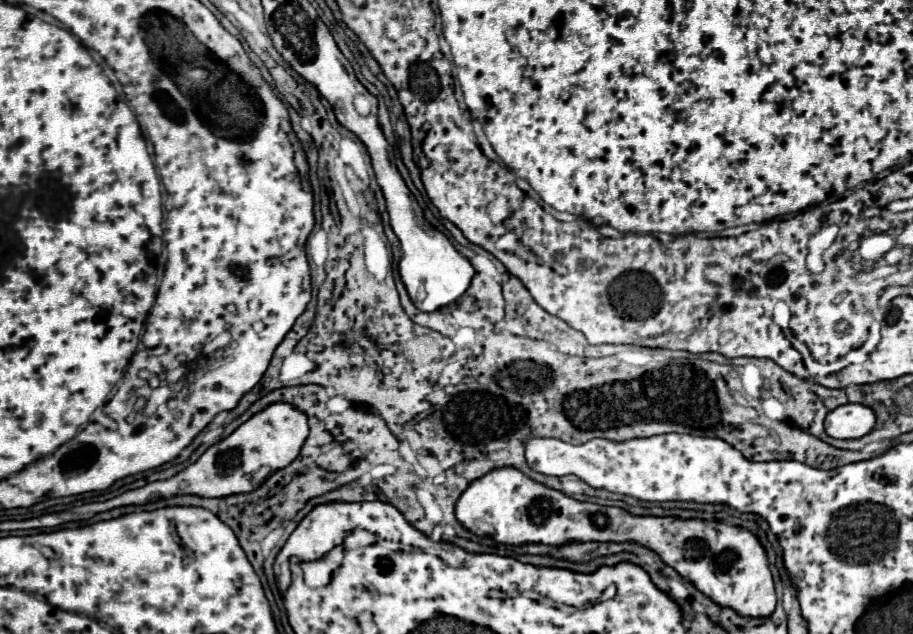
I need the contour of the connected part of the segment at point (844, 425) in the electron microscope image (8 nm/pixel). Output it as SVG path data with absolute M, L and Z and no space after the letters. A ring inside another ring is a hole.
M844 404L826 416L826 432L832 438L856 440L876 426L876 414L864 404Z

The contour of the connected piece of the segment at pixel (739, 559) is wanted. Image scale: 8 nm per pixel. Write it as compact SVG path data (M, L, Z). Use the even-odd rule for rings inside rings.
M514 466L494 468L488 474L476 478L468 484L462 496L456 502L456 518L460 524L478 534L478 536L494 536L502 544L528 544L528 542L542 542L542 544L564 544L564 542L626 542L634 540L650 550L654 550L668 566L676 568L686 580L690 580L702 594L712 598L716 604L734 608L742 616L770 616L776 606L774 582L772 572L768 568L768 554L760 544L758 536L740 526L728 526L718 520L698 520L698 518L674 518L674 516L634 516L616 506L600 506L590 502L578 502L566 496L560 490L548 488L540 482L528 478L522 470Z

